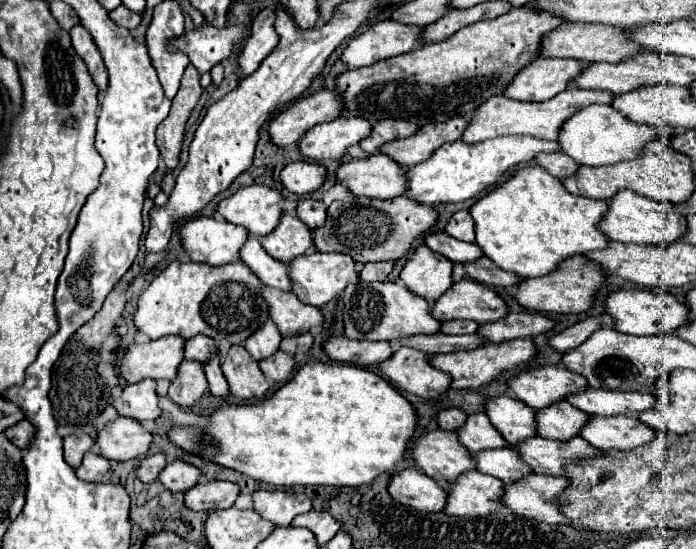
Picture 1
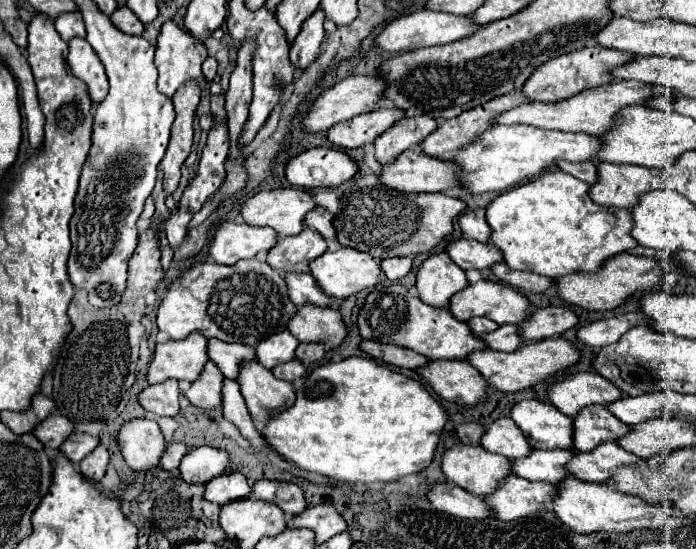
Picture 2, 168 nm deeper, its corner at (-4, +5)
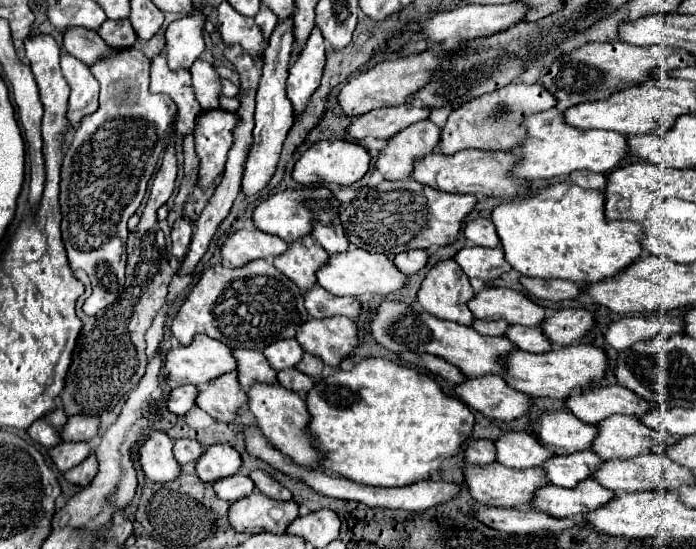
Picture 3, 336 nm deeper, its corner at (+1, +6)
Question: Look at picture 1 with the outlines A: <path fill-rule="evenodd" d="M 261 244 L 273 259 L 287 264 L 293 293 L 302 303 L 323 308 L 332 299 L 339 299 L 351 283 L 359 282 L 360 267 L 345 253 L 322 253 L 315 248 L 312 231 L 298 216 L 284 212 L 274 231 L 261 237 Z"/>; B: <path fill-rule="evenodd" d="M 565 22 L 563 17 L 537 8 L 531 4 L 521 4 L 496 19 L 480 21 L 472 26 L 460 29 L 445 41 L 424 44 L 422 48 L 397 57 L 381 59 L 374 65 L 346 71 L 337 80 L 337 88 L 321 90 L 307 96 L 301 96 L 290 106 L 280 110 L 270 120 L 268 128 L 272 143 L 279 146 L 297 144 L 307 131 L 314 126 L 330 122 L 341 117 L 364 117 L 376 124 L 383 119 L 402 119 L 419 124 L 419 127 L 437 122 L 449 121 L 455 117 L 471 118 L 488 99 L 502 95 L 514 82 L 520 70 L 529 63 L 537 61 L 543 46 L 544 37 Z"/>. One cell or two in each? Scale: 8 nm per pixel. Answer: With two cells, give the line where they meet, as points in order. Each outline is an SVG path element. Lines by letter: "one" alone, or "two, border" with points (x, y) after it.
A: two, border (315, 249), (296, 256), (287, 264)
B: two, border (333, 89), (340, 96), (343, 103), (339, 115)

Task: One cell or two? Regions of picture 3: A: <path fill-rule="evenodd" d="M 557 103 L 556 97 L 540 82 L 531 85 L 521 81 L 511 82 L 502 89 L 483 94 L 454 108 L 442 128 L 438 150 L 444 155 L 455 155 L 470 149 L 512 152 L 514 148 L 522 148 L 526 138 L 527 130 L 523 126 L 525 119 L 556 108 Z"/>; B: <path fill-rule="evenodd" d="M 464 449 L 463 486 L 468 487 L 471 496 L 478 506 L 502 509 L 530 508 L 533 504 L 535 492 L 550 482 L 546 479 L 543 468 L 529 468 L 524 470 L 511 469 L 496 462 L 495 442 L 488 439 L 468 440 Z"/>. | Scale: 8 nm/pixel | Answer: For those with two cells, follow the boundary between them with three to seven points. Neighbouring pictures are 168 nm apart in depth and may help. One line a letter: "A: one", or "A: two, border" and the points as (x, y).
A: one
B: two, border (496, 462), (483, 465), (465, 463)

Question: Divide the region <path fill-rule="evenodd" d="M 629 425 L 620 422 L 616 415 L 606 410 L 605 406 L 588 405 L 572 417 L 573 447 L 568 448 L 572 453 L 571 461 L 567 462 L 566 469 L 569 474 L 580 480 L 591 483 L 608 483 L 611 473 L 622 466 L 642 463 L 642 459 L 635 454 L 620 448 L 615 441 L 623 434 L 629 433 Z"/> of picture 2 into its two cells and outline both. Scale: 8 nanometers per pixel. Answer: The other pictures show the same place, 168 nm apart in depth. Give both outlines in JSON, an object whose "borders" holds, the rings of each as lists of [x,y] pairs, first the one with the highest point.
{"borders":[[[[588,405],[572,417],[573,447],[579,452],[593,450],[601,442],[617,441],[629,432],[629,425],[620,422],[605,406]]],[[[615,441],[601,442],[595,449],[587,452],[579,452],[574,447],[567,450],[572,453],[572,459],[566,465],[567,472],[575,478],[591,483],[608,483],[614,470],[642,463],[639,456],[620,448]]]]}

